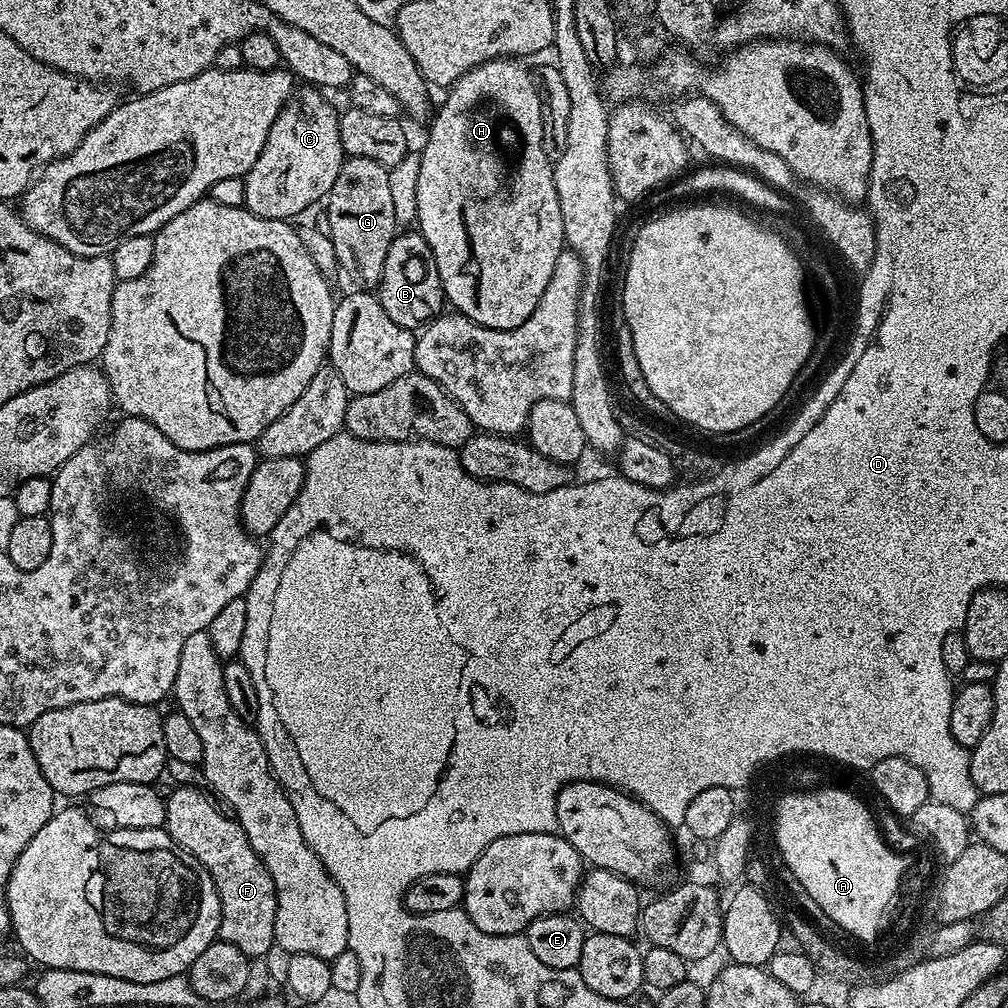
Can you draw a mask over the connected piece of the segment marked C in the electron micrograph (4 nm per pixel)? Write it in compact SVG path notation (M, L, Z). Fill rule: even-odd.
M304 86L288 101L280 117L274 122L270 134L266 138L266 146L262 146L262 154L258 154L258 162L250 166L248 173L242 177L244 181L244 207L267 220L291 221L292 216L307 210L327 197L334 186L334 178L338 178L338 170L342 170L346 159L342 150L342 138L338 134L340 117L338 108L324 101L325 93L315 86Z

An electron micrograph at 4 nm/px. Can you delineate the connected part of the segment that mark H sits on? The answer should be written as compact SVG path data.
M512 58L488 60L476 68L471 68L464 77L447 89L448 97L444 105L436 112L432 125L428 128L428 137L424 140L424 149L419 149L421 166L417 182L417 214L415 223L421 236L426 238L430 250L434 254L434 262L438 266L440 281L444 287L444 298L452 304L457 313L487 328L510 330L522 326L530 314L534 314L534 306L548 291L550 274L554 274L554 266L558 263L558 254L566 251L564 242L564 223L562 222L562 206L558 206L558 190L554 186L554 160L544 149L546 144L546 104L537 81L523 68L523 63Z

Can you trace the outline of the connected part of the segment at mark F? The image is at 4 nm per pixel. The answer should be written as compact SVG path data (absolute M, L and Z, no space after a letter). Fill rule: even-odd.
M176 786L172 793L166 796L166 822L164 828L178 842L178 846L185 848L214 878L214 886L218 890L218 898L222 902L222 918L220 919L219 939L230 942L230 946L238 946L242 954L250 958L267 957L268 951L273 951L276 939L274 938L274 914L276 913L276 887L260 860L259 854L250 846L242 826L227 811L219 812L212 805L213 797L200 788L186 788Z

